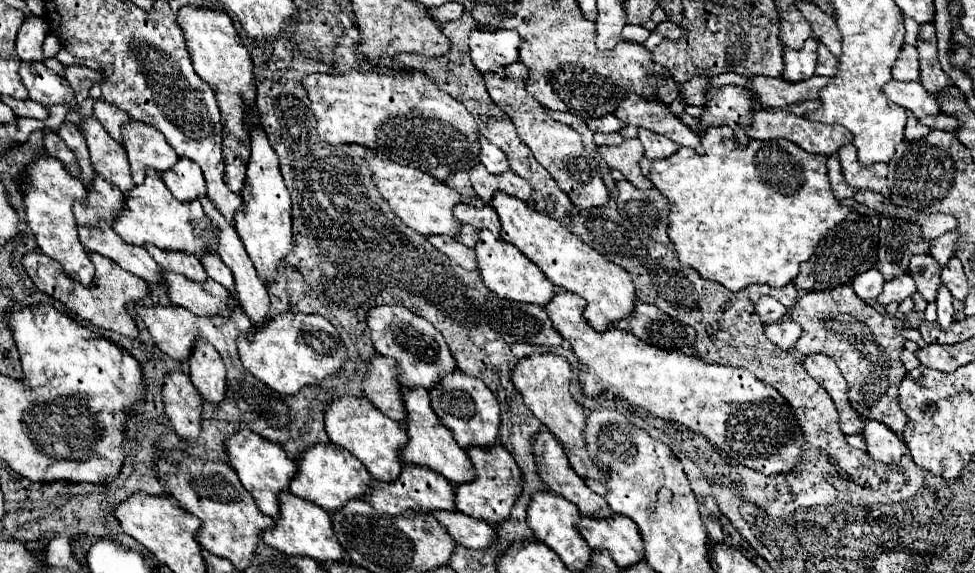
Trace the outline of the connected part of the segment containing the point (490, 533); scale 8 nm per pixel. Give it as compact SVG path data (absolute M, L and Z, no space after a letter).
M442 509L440 513L434 513L434 517L438 519L440 525L444 525L444 529L448 529L448 535L458 545L472 547L472 549L486 549L496 539L492 525L488 525L486 521L476 521L456 509L452 513L444 513Z

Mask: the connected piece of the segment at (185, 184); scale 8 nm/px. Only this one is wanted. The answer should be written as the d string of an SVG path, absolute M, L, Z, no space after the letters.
M180 157L176 165L160 173L160 177L178 201L194 201L200 193L206 193L206 181L200 165L186 157Z

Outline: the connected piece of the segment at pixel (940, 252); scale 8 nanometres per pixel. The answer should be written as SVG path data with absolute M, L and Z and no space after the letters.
M948 231L944 235L940 235L938 239L934 239L930 243L930 255L940 263L946 265L948 259L954 255L954 245L958 241L958 231Z

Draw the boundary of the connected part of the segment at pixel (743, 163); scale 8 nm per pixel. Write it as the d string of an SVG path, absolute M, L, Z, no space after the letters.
M708 127L702 135L702 155L688 147L680 147L672 157L662 161L642 159L642 173L670 203L668 237L680 263L696 269L704 279L716 281L734 293L754 283L784 287L796 279L800 263L810 259L816 243L826 235L826 231L844 221L852 209L840 205L830 189L826 177L826 155L808 153L786 139L754 139L748 145L738 145L734 151L728 151L724 147L724 135L732 135L732 129Z

